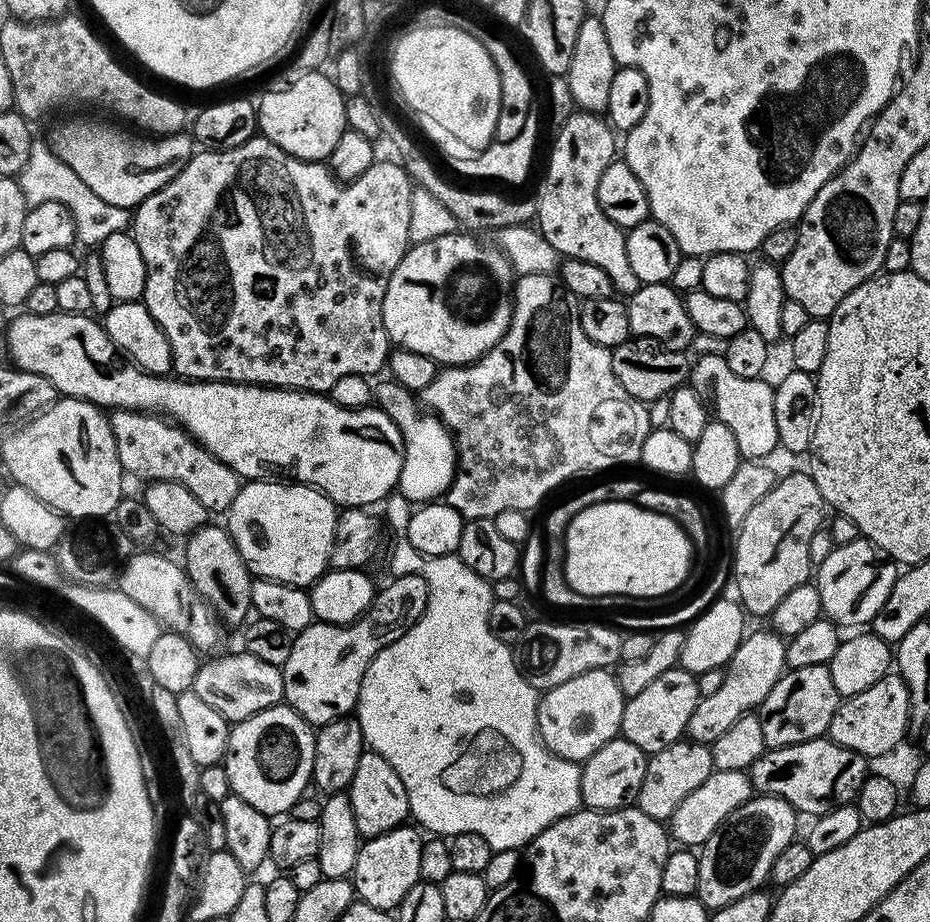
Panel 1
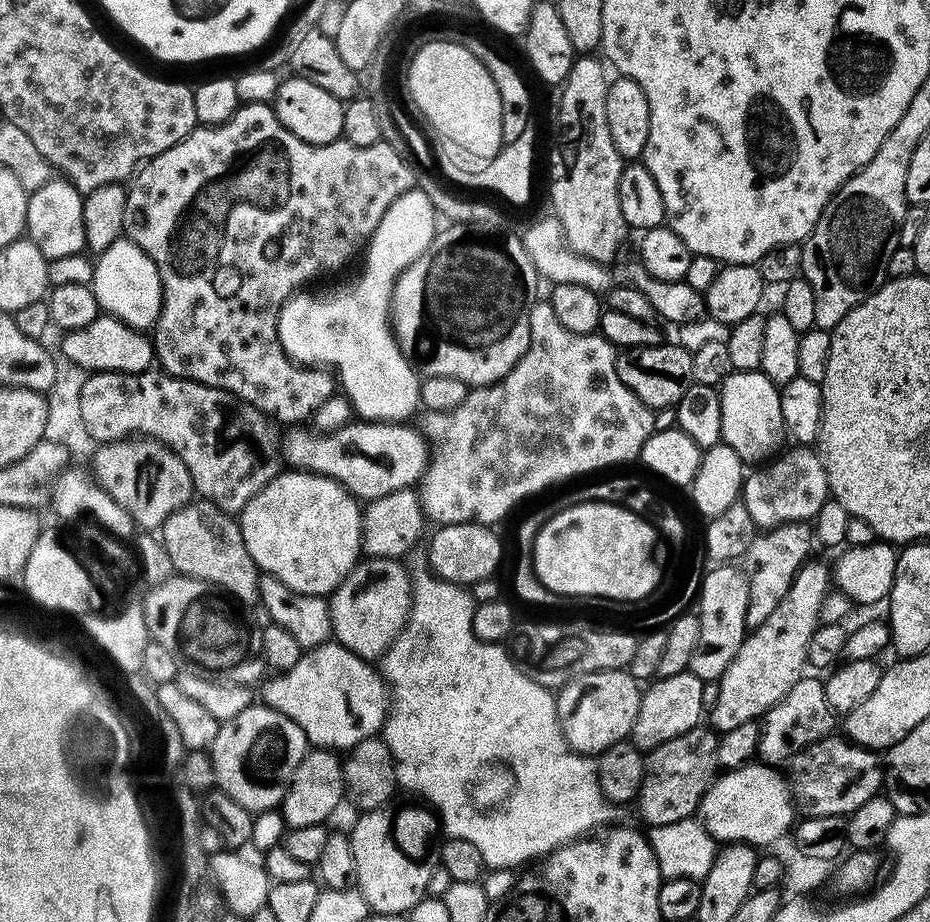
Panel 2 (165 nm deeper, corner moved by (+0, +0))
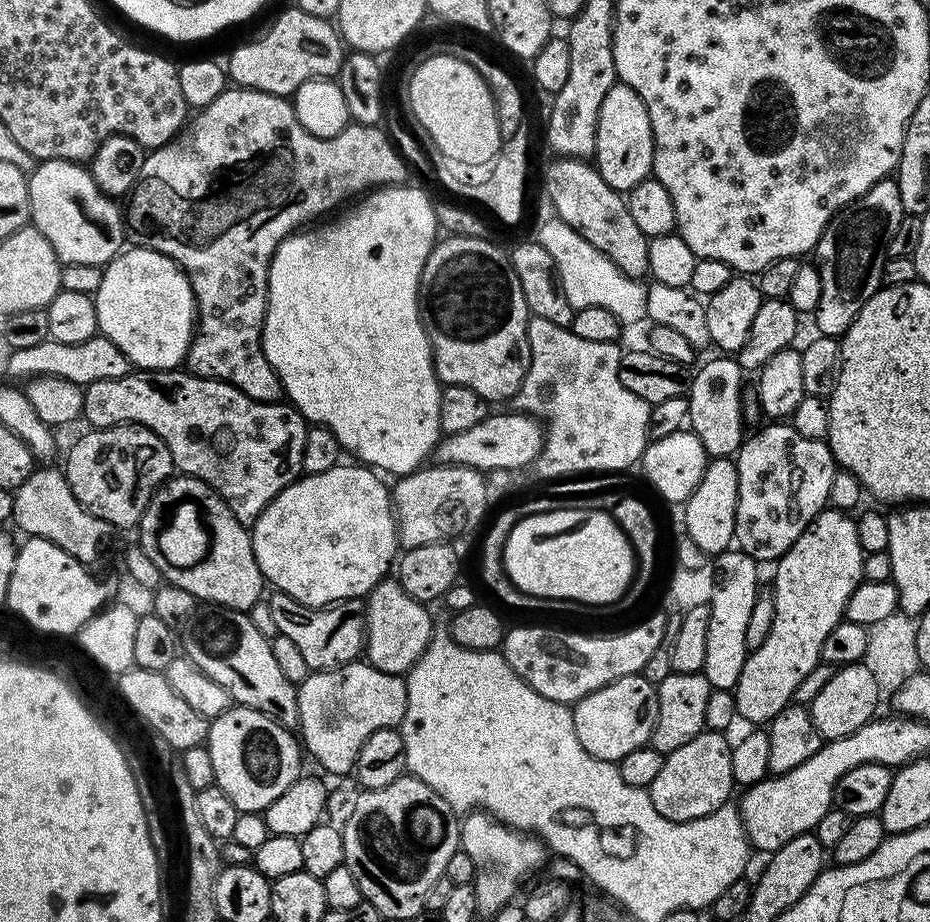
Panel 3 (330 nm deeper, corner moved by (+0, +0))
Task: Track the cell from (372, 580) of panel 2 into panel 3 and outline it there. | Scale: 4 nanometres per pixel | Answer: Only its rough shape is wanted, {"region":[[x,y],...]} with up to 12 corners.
{"region":[[399,579],[364,608],[367,663],[407,674],[434,635],[425,605]]}

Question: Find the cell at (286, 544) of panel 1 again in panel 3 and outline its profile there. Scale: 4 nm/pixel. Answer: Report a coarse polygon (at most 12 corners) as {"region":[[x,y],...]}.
{"region":[[341,462],[250,528],[275,591],[367,597],[398,556],[389,485]]}

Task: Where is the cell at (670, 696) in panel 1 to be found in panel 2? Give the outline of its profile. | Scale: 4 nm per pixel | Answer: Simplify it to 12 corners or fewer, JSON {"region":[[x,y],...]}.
{"region":[[691,670],[651,681],[631,743],[651,750],[701,723]]}

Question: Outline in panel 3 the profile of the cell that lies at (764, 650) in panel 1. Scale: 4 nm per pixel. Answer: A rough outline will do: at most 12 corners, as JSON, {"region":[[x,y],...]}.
{"region":[[828,506],[775,561],[774,622],[738,674],[767,725],[821,663],[864,580],[855,519]]}

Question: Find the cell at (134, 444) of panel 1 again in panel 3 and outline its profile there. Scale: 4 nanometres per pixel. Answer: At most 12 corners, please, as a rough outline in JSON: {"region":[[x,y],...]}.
{"region":[[187,370],[84,388],[93,429],[154,430],[246,526],[302,475],[309,425]]}

